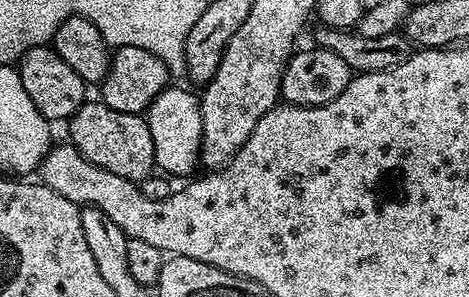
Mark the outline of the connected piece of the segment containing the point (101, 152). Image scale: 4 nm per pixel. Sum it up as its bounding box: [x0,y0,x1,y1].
[67,100,155,183]

